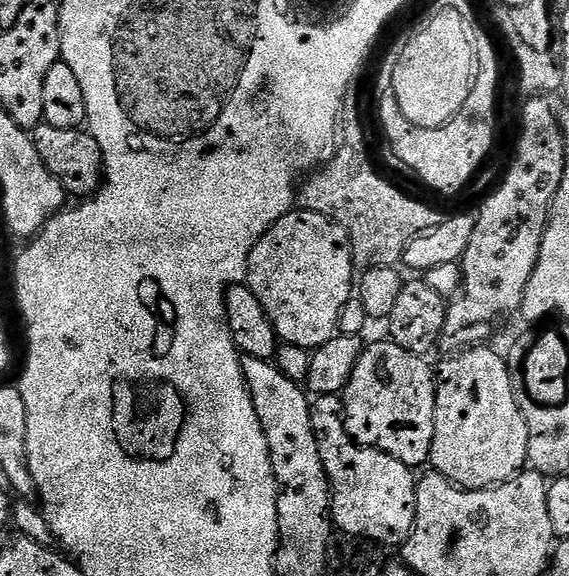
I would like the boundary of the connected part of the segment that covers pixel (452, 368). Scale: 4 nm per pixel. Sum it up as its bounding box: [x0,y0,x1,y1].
[429,347,528,489]

